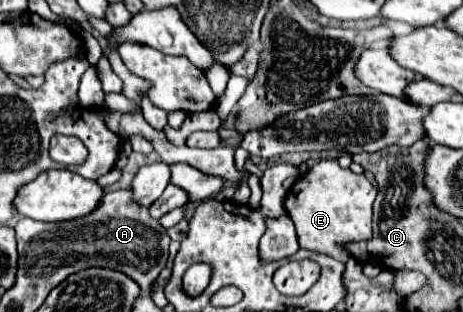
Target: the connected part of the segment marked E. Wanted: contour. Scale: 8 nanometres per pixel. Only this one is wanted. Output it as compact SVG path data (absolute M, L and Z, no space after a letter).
M323 159L315 163L307 175L297 179L285 201L287 215L297 227L299 245L329 255L337 261L347 261L349 253L341 247L343 243L371 239L375 195L377 189L367 181L365 175L355 175L351 169L339 167L335 159Z

